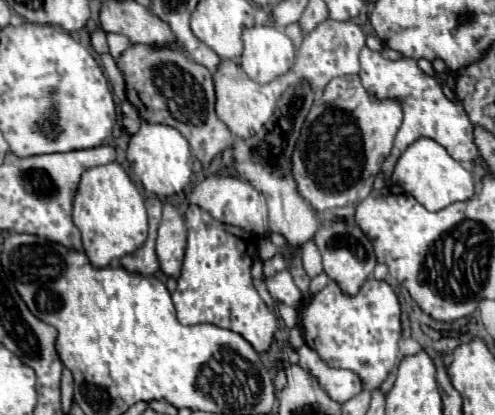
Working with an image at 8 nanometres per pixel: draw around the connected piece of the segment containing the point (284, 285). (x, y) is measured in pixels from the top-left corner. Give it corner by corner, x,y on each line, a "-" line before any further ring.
282,270
278,274
274,274
272,278
266,278
266,286
268,286
268,292
278,298
280,302
292,306
292,308
298,308
300,300
302,300
302,294
300,290
296,288
292,276
288,270

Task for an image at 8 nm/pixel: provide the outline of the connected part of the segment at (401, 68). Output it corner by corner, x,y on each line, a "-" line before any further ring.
364,48
360,52
360,74
358,76
364,84
364,88
368,88
368,92
372,92
372,96
396,96
404,108
404,120
402,120
402,126
396,134
392,154
388,156
388,160
382,166
386,176
392,174
392,168
394,168
398,156
414,140
418,140
422,136
432,138
438,144
442,144
448,150
448,154
458,162
478,158
478,150
476,150
476,144
472,140
472,122
468,120
462,104
448,100
442,92
440,82
434,76
424,74
418,68
416,60
406,58
406,56
402,56
398,60
386,60
380,52

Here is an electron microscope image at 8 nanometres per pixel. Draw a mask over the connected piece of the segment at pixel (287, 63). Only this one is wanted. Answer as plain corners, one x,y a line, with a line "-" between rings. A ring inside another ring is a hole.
272,24
246,28
242,34
242,70
258,84
268,84
286,74
294,64
294,46
288,36

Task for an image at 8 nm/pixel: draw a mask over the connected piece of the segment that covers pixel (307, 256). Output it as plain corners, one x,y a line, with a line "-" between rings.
308,240
302,246
302,262
304,262
304,270
308,272
310,278
314,278
322,272
322,258
320,258
316,244
312,244
312,240

